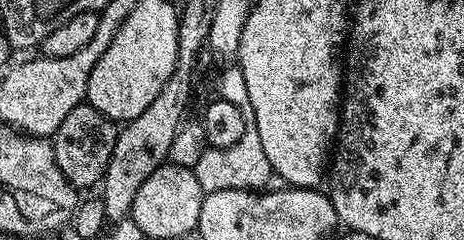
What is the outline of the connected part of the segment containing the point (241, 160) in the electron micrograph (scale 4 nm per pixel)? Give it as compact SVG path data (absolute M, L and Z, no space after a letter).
M236 63L230 65L230 69L225 69L221 73L221 82L218 83L217 91L215 91L216 96L227 99L227 103L235 103L235 107L243 111L243 119L250 124L247 131L243 131L243 139L239 139L239 143L222 149L206 147L199 156L199 161L192 167L192 171L204 194L232 189L261 191L268 186L265 184L268 183L269 177L274 176L271 163L267 163L267 154L263 152L263 142L259 140L259 131L251 124L255 119L255 111L251 111L251 98L247 96L247 83L243 83L243 71Z

